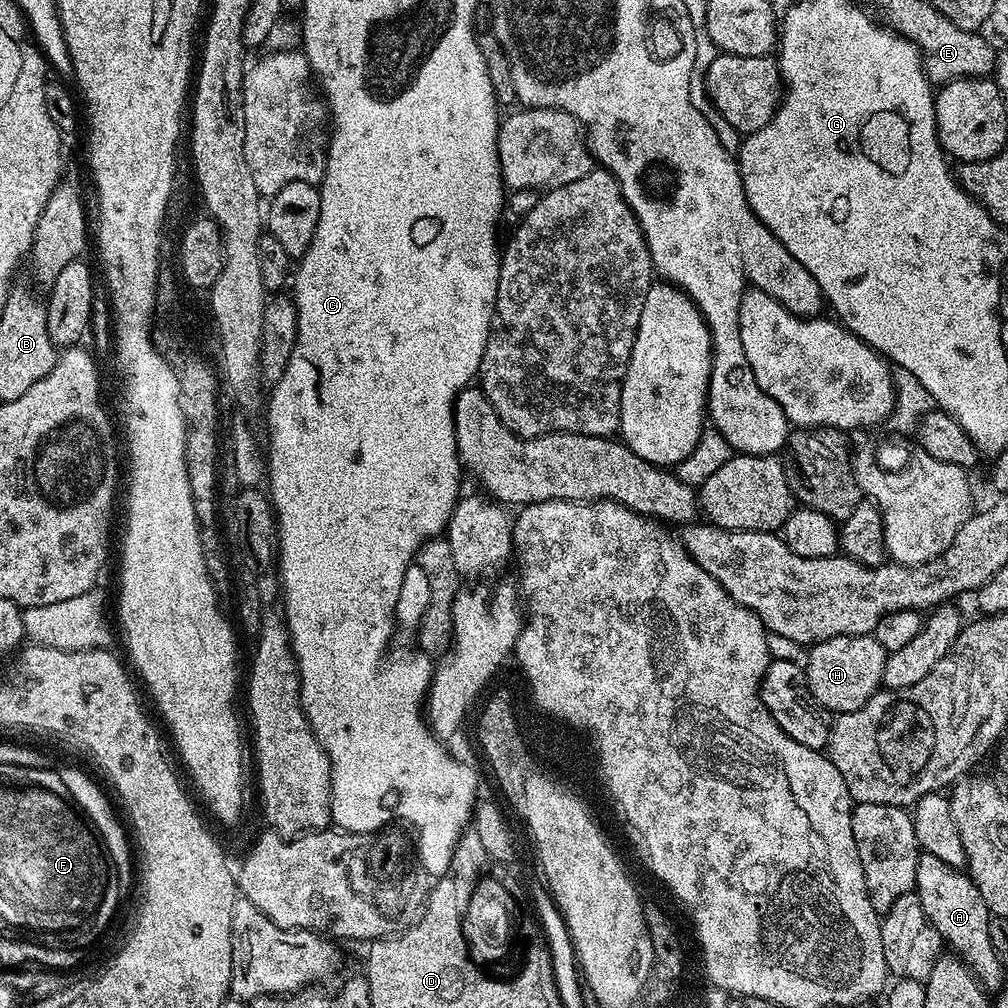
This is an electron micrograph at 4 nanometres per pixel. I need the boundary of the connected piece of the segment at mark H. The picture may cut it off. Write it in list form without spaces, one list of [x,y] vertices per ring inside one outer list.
[[[872,634],[867,636],[835,636],[811,645],[807,649],[806,663],[803,665],[810,692],[814,694],[816,701],[826,711],[833,714],[858,710],[862,706],[866,706],[866,702],[870,702],[870,698],[881,691],[884,683],[882,670],[886,670],[888,654],[888,651],[878,643],[875,635]]]

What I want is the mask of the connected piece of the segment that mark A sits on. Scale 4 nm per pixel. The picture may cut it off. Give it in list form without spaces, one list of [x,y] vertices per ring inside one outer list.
[[[924,852],[918,862],[916,875],[916,897],[922,902],[922,910],[926,910],[926,919],[938,930],[941,941],[948,944],[960,961],[972,969],[978,983],[985,990],[998,990],[1005,984],[1006,966],[994,954],[994,945],[990,942],[990,913],[986,902],[982,902],[982,894],[978,894],[978,886],[963,871],[946,866],[934,854]]]

